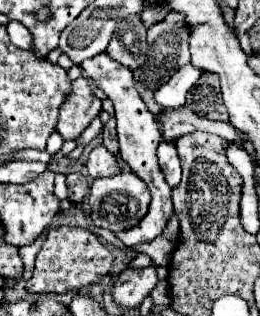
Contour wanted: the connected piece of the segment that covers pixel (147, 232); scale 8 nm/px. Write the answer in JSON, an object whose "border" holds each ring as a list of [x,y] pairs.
{"border":[[[100,53],[100,55],[92,57],[92,59],[86,59],[80,67],[84,69],[84,73],[88,77],[92,77],[98,83],[100,91],[114,103],[116,123],[118,123],[116,131],[118,131],[118,143],[120,143],[122,159],[150,187],[150,193],[152,193],[150,211],[140,221],[140,227],[132,227],[132,231],[118,231],[116,237],[122,243],[148,243],[148,241],[152,241],[154,237],[158,237],[164,231],[168,219],[174,215],[172,213],[172,199],[170,199],[170,185],[166,183],[164,173],[162,173],[162,169],[158,165],[158,157],[156,157],[156,147],[162,141],[162,135],[160,135],[160,129],[158,129],[158,121],[148,111],[148,107],[142,101],[142,97],[138,95],[130,69],[126,69],[120,63],[116,63],[106,53]]]}

